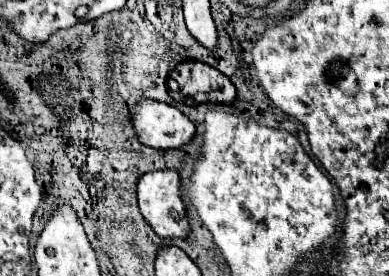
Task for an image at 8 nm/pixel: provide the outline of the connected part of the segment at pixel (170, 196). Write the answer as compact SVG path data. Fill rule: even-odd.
M156 170L146 172L138 180L138 206L144 220L152 226L152 230L166 240L172 238L188 238L190 220L186 214L186 206L180 196L180 174L176 170Z

